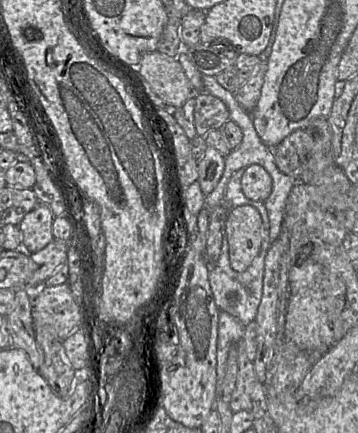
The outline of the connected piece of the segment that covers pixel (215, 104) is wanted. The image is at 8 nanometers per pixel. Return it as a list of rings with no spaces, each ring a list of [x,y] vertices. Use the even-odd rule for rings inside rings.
[[[206,92],[197,93],[194,105],[194,125],[196,134],[204,137],[210,130],[221,129],[229,118],[225,103]]]

